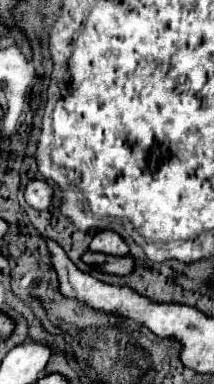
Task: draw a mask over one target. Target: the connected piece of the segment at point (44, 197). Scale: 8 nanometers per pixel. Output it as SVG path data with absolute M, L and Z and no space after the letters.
M32 179L26 187L24 187L24 199L30 207L38 209L38 211L44 211L48 209L50 201L52 201L52 187L46 183L46 181L38 181L38 179Z

